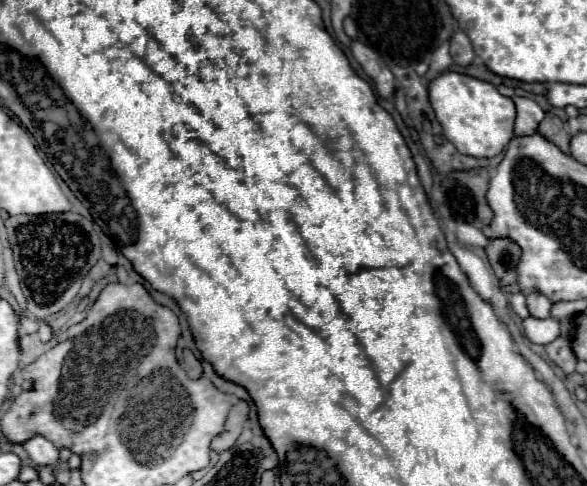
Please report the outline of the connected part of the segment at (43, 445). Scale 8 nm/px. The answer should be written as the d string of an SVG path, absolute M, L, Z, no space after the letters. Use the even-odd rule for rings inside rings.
M43 435L31 437L27 443L23 443L23 449L35 465L55 465L59 461L59 449Z

